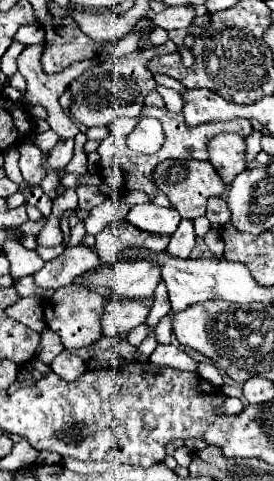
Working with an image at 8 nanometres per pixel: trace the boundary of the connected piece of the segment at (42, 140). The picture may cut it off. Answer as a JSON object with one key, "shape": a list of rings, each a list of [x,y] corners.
{"shape":[[[47,130],[47,132],[41,132],[41,134],[37,134],[37,138],[35,138],[35,144],[41,148],[41,150],[45,150],[45,152],[49,152],[53,146],[55,146],[55,142],[59,140],[59,136],[53,132],[53,130]]]}

